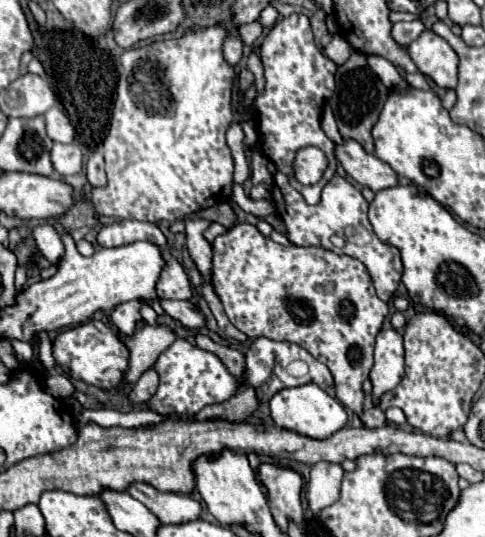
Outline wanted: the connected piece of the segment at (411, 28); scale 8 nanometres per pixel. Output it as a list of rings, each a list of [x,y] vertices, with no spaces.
[[[400,21],[400,23],[394,23],[394,27],[392,27],[392,37],[394,37],[396,43],[400,43],[400,45],[406,47],[406,45],[410,45],[414,39],[418,39],[424,29],[426,29],[426,27],[422,25],[422,21],[412,21],[412,23]]]

